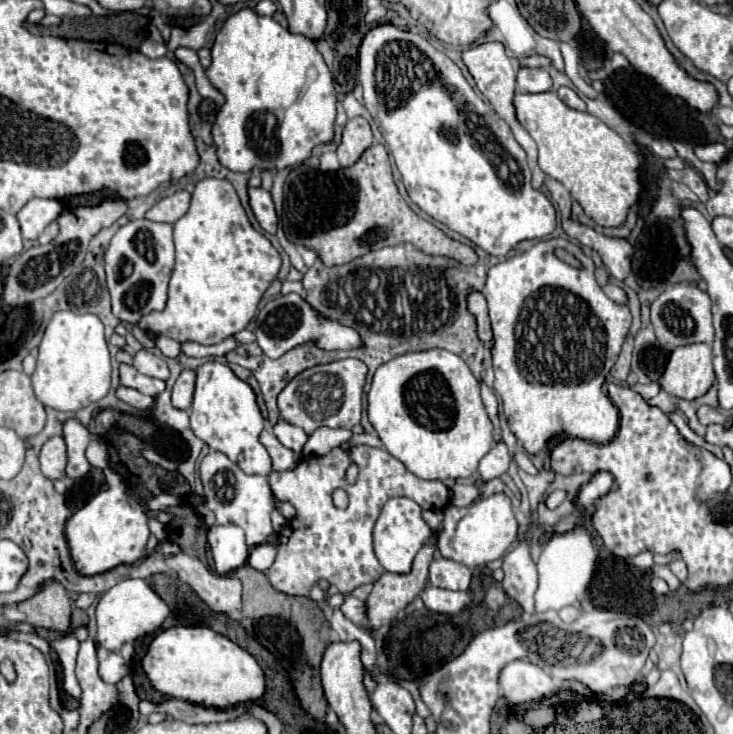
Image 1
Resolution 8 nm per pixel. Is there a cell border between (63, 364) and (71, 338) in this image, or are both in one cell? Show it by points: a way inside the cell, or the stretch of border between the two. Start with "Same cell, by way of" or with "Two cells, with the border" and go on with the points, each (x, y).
Same cell, by way of (64, 365)

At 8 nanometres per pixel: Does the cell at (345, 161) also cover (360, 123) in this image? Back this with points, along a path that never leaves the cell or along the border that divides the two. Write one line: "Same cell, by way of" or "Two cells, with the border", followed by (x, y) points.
Same cell, by way of (349, 161), (352, 129)

